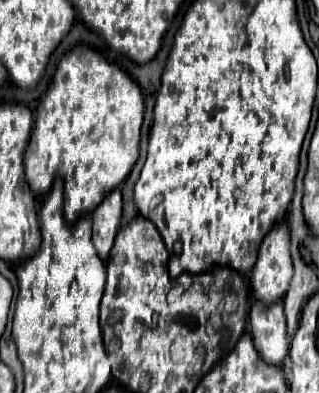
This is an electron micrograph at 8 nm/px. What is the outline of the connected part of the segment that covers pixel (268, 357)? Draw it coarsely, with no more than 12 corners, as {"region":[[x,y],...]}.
{"region":[[254,302],[250,332],[264,362],[290,348],[282,302]]}

